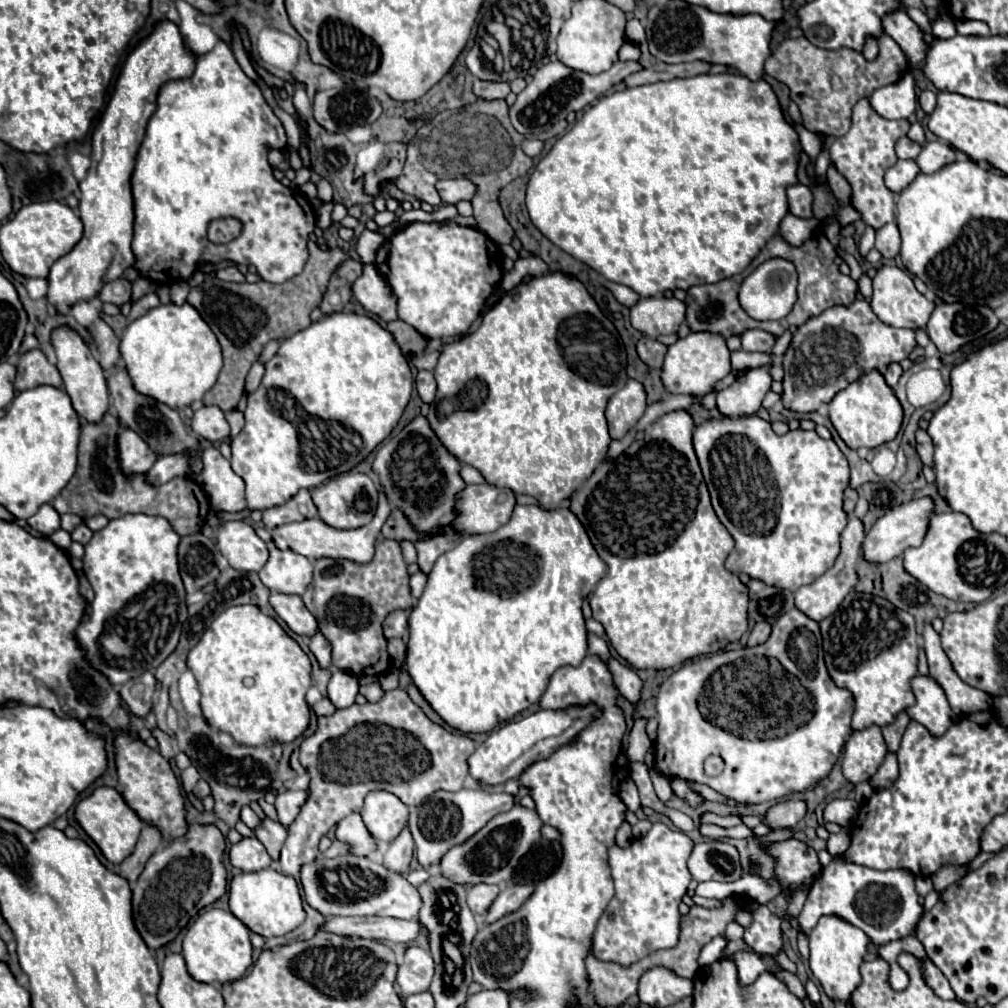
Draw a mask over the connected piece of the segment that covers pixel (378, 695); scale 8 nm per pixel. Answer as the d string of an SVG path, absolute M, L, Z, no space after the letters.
M367 684L367 686L361 686L359 692L367 698L367 702L379 702L383 698L383 688L379 684Z

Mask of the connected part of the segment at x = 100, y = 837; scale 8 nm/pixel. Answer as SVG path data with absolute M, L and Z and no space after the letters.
M99 786L93 790L93 794L89 794L87 798L83 798L77 806L75 806L75 820L79 822L79 826L85 830L85 834L99 846L99 850L103 852L103 856L113 862L119 864L123 862L123 858L127 858L127 854L131 854L131 850L137 844L139 832L143 828L143 822L137 818L137 814L123 802L121 794L115 788L107 788L107 786Z

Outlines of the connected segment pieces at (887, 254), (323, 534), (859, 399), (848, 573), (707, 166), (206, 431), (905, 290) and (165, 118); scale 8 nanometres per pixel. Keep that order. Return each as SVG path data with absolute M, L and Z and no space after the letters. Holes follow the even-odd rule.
M889 222L881 230L875 232L875 248L883 254L883 258L895 258L901 248L901 236L895 222Z
M381 492L377 503L377 512L367 526L361 526L355 530L339 530L339 528L325 524L321 518L313 518L313 520L303 520L303 522L279 526L279 528L275 528L275 536L283 538L283 544L289 550L293 550L293 552L297 552L309 560L317 560L317 558L341 560L341 558L345 558L345 560L351 560L357 564L369 564L375 556L375 542L377 542L381 528L387 522L389 514L391 514L391 506L387 504L387 498L383 498L383 492Z
M873 370L835 394L829 402L829 418L849 448L877 448L897 436L903 422L903 408L885 378Z
M851 516L849 518L849 524L845 526L843 534L841 534L841 552L839 552L839 558L835 562L835 566L831 570L827 570L827 574L823 574L823 578L815 580L813 584L809 586L801 586L797 592L795 592L795 606L805 612L809 618L813 620L823 620L827 616L831 616L839 604L843 602L843 598L857 586L859 582L859 576L857 576L857 562L859 562L859 556L861 556L861 544L863 544L863 538L865 538L865 532L863 532L863 524L857 516Z
M699 74L691 78L679 78L669 82L655 82L635 88L625 88L603 96L591 106L581 120L563 134L551 152L535 166L527 186L527 210L531 222L561 250L573 258L585 262L589 268L599 272L611 282L633 288L639 296L661 296L665 290L689 290L695 284L711 284L743 268L759 254L771 236L777 234L779 222L789 212L787 208L787 186L797 184L797 162L799 162L799 136L795 128L785 120L781 104L767 80L749 80L741 74Z
M219 406L197 408L193 414L191 430L197 436L207 438L211 442L221 442L221 440L229 438L229 422L227 422L227 418Z
M881 266L873 278L873 296L871 296L871 308L877 314L879 320L883 320L889 326L899 328L925 328L935 304L929 302L923 294L917 292L913 280L897 266Z
M219 40L217 46L201 56L197 60L197 68L193 72L191 78L187 80L173 80L173 82L167 82L161 92L159 92L159 98L157 98L157 110L153 112L153 116L149 118L149 124L147 124L147 134L145 134L145 140L137 152L137 160L135 160L135 170L133 170L133 176L131 176L131 190L133 190L133 200L135 200L135 238L133 238L133 254L135 254L135 264L133 268L153 280L155 284L159 286L169 286L173 282L179 282L179 280L187 280L191 278L197 268L199 268L199 262L205 260L205 252L207 252L207 262L221 262L221 260L229 260L229 262L237 262L237 264L243 264L243 266L249 266L253 264L259 272L259 276L265 280L265 282L287 282L291 280L293 276L301 274L305 262L307 262L307 256L309 256L309 250L307 250L307 242L309 242L309 234L313 232L315 228L315 208L311 206L311 202L307 202L307 198L299 192L293 192L291 188L283 186L281 182L277 182L273 178L273 170L267 162L267 146L273 146L273 148L285 148L285 130L283 130L283 124L279 122L279 118L273 114L273 110L269 108L269 104L265 102L261 90L245 76L245 72L241 70L241 66L237 64L233 52L229 50L229 46ZM217 218L237 218L241 224L243 224L243 230L241 234L237 236L237 240L233 242L227 242L227 244L211 244L207 240L207 226L211 220L217 220Z

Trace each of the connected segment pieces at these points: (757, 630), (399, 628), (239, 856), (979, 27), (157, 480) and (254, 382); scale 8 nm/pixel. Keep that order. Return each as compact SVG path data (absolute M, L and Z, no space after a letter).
M759 622L759 624L753 628L751 636L749 636L749 646L759 646L759 644L763 644L763 642L769 638L769 634L771 634L771 626L769 626L767 622Z
M393 610L383 622L385 638L401 638L407 634L407 614L403 610Z
M255 836L243 838L241 842L233 844L229 850L229 858L231 858L231 864L243 872L263 870L263 868L269 868L269 864L273 862L265 846Z
M957 20L957 32L967 34L967 36L987 36L989 26L981 20Z
M163 456L163 458L159 458L151 466L151 470L145 474L145 480L151 486L161 486L175 476L191 476L185 456Z
M255 362L255 364L251 366L251 370L249 370L249 374L247 374L247 384L245 384L245 388L247 388L249 392L255 392L257 386L261 384L263 374L265 374L265 364L263 364L263 362Z

